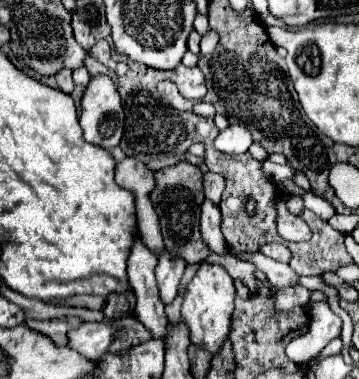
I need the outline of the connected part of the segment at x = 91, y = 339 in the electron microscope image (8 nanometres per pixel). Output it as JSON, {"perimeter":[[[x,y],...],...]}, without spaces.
{"perimeter":[[[87,322],[71,330],[67,346],[73,350],[79,350],[81,356],[93,360],[93,358],[103,356],[109,350],[109,344],[113,342],[113,338],[115,338],[115,328],[107,324]]]}

